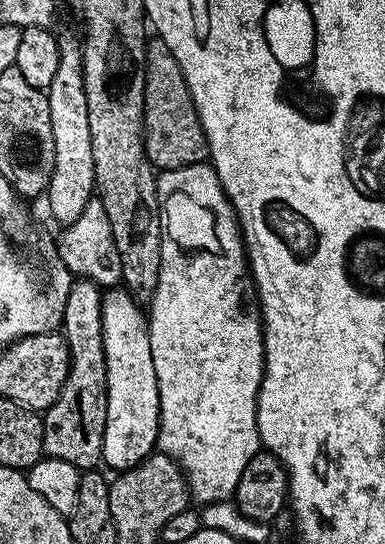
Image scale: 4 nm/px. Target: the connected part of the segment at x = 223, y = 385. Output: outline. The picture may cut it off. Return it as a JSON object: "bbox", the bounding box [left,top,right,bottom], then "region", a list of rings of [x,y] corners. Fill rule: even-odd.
{"bbox":[149,163,263,505],"region":[[[200,163],[189,167],[164,169],[156,176],[157,195],[159,196],[159,226],[163,232],[161,239],[161,275],[157,283],[157,291],[149,302],[149,343],[153,351],[153,367],[157,371],[157,387],[159,388],[159,439],[158,452],[172,457],[183,470],[187,479],[187,487],[192,498],[195,497],[203,505],[211,505],[214,501],[230,502],[235,495],[235,488],[241,479],[249,459],[260,452],[261,442],[257,427],[257,395],[263,382],[263,323],[261,306],[255,292],[255,281],[249,275],[247,251],[243,247],[243,235],[239,232],[239,218],[229,203],[215,170],[210,164]]]}

